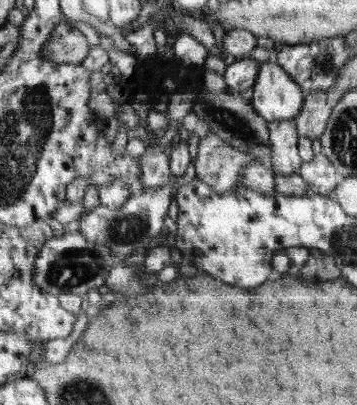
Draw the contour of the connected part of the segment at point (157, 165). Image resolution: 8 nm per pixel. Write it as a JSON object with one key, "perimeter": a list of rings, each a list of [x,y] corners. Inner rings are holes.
{"perimeter":[[[156,148],[146,150],[139,156],[144,186],[142,189],[164,187],[168,181],[170,182],[170,175],[173,176],[170,158],[171,156],[166,155],[164,150]]]}

